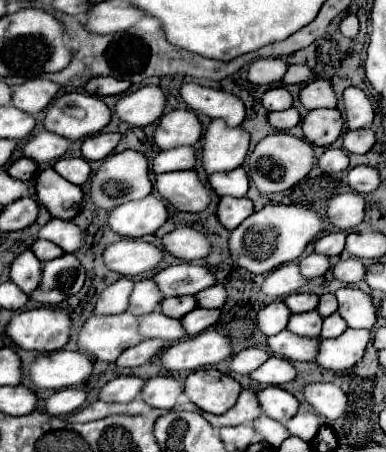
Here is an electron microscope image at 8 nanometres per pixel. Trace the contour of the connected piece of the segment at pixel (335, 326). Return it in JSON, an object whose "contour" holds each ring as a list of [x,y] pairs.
{"contour":[[[338,312],[330,314],[328,318],[324,318],[324,326],[322,326],[322,338],[338,338],[344,330],[346,330],[346,322],[340,318]]]}

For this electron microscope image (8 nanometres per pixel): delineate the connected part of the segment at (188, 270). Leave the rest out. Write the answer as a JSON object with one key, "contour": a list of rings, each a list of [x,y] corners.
{"contour":[[[186,262],[160,270],[158,274],[152,276],[152,280],[154,280],[154,284],[158,286],[158,290],[162,292],[164,298],[168,298],[168,296],[188,296],[188,294],[194,296],[200,290],[216,284],[216,278],[206,268],[186,264]]]}

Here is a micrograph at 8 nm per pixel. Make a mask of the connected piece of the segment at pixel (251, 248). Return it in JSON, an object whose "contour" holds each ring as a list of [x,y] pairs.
{"contour":[[[268,204],[260,212],[248,216],[236,230],[228,236],[230,256],[234,264],[252,272],[266,274],[280,264],[296,260],[304,248],[322,232],[322,218],[304,206],[284,206],[284,204]]]}

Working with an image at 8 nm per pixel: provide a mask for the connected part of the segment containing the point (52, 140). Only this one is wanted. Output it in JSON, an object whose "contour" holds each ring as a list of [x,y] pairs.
{"contour":[[[40,130],[38,134],[30,136],[24,142],[22,150],[24,150],[26,158],[32,158],[40,164],[40,162],[52,162],[52,160],[62,158],[64,152],[68,150],[68,146],[70,146],[70,142],[66,142],[66,138],[58,138],[56,134]]]}

